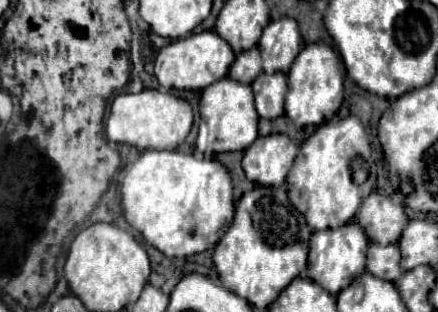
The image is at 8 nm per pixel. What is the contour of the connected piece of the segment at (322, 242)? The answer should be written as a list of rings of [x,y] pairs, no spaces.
[[[345,223],[337,229],[325,229],[315,231],[311,235],[311,249],[309,249],[309,263],[307,263],[307,275],[325,287],[331,295],[337,295],[343,291],[353,279],[365,273],[365,251],[369,247],[369,239],[365,231],[361,231],[359,223]]]

